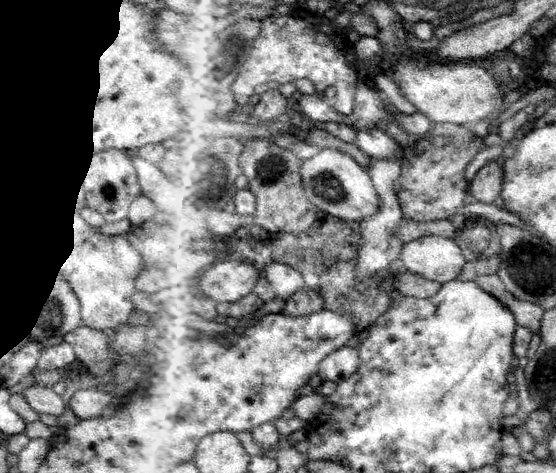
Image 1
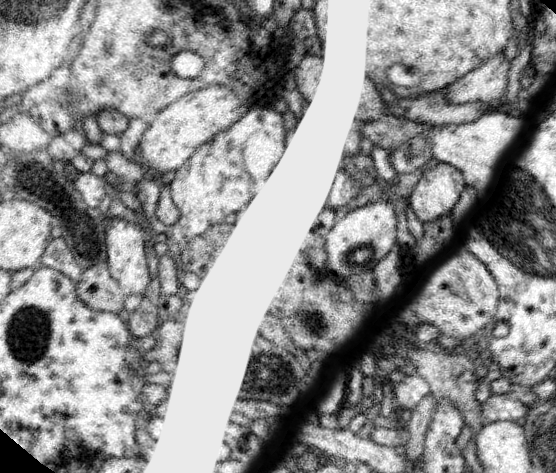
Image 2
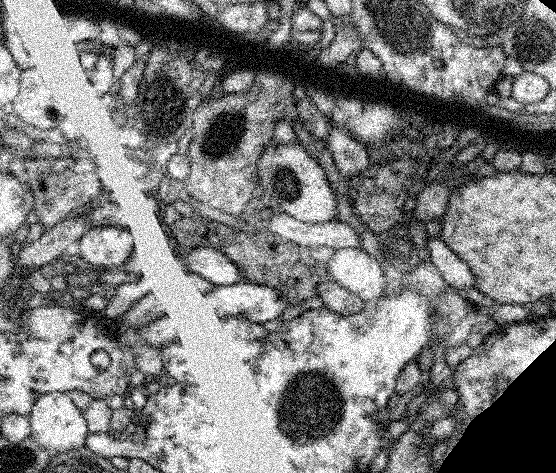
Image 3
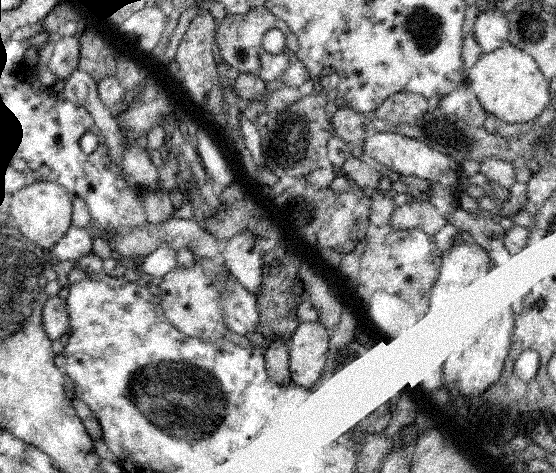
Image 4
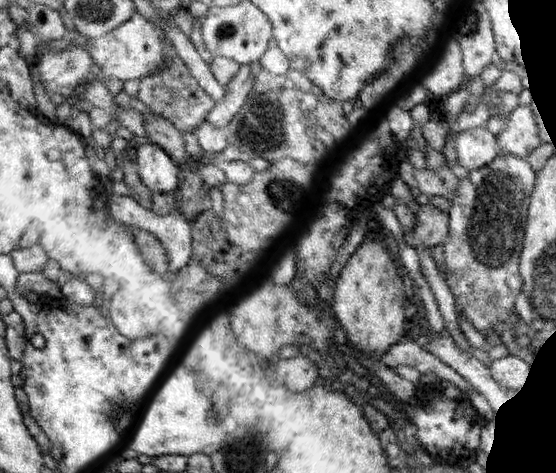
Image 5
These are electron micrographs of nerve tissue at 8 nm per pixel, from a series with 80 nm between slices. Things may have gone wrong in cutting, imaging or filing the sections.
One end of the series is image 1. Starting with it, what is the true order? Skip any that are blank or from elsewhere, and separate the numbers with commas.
1, 5, 3, 4, 2

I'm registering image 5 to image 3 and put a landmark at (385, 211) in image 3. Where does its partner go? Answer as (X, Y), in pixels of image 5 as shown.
(260, 330)

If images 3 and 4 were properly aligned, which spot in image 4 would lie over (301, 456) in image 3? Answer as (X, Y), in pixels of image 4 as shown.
(132, 410)

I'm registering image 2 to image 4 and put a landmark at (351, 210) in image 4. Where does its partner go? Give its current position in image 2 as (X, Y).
(199, 253)

